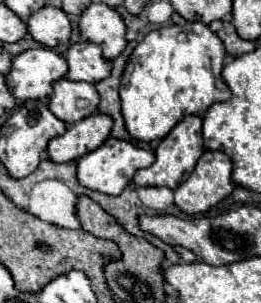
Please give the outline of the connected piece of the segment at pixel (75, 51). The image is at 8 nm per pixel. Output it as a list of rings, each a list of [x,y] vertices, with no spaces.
[[[93,42],[73,44],[67,50],[65,58],[69,62],[69,72],[65,78],[69,78],[69,80],[83,80],[83,82],[97,84],[97,82],[105,80],[111,72],[111,62],[107,58],[103,58],[101,46],[93,44]]]

